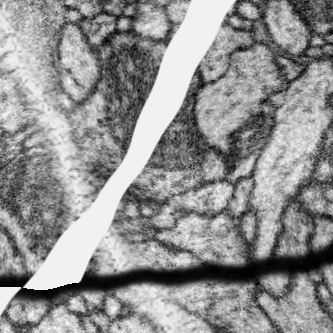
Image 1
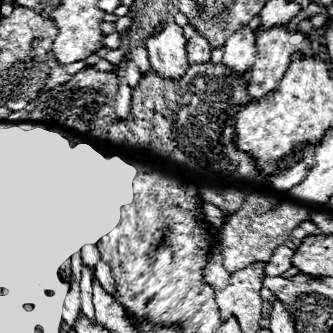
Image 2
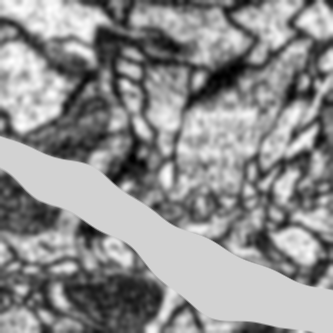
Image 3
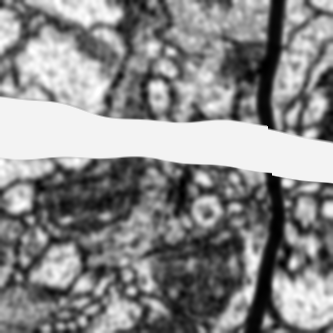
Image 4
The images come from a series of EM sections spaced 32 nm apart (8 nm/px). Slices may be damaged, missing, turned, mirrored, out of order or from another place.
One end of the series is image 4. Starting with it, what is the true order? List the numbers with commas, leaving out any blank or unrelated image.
4, 2, 3, 1

